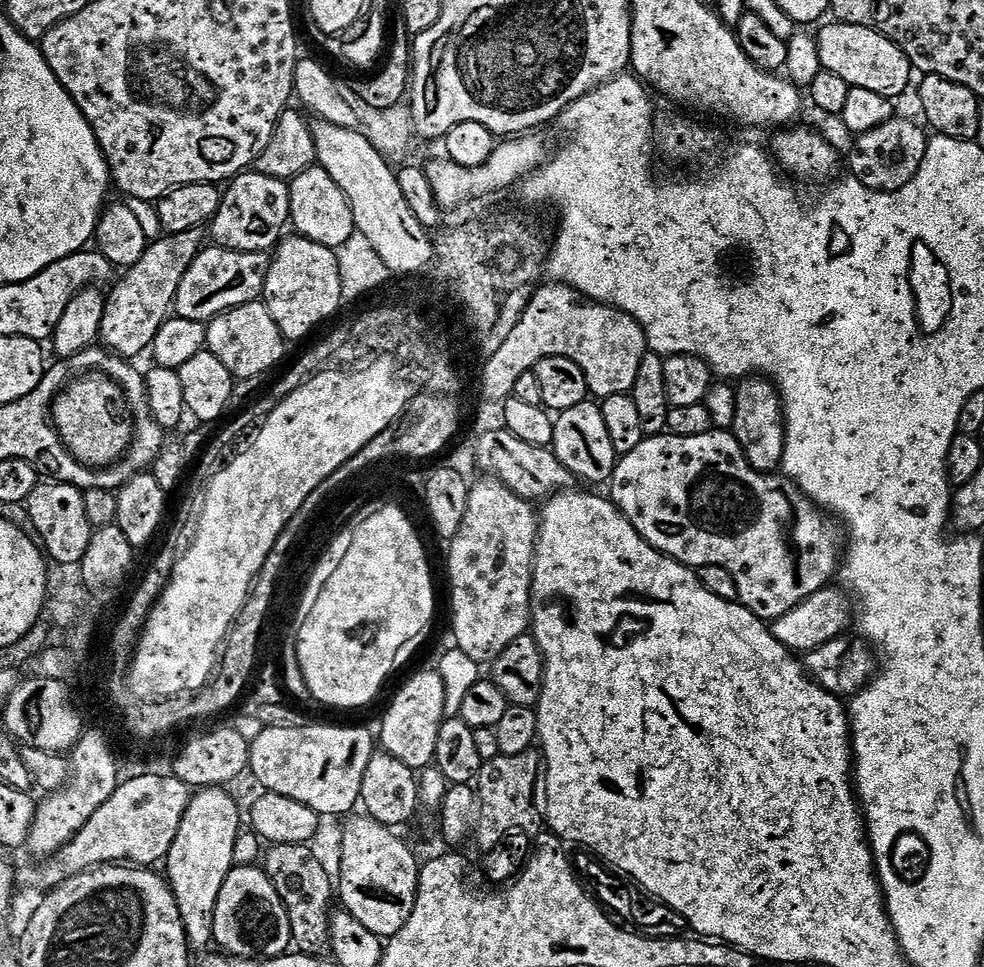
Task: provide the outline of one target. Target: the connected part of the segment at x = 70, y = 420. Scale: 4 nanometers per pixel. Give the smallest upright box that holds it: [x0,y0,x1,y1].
[50,375,134,468]

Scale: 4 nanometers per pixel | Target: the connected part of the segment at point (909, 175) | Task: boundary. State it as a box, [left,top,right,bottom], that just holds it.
[848,118,929,194]

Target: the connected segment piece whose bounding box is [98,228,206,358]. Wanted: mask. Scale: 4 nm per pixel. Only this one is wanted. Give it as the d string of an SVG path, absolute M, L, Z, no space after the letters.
M195 228L185 232L161 235L161 240L153 239L146 254L123 273L120 285L107 297L104 305L104 317L98 337L99 343L105 344L117 357L132 358L149 351L158 334L158 330L169 319L176 303L178 286L190 270L194 258L202 251L206 240L204 228Z

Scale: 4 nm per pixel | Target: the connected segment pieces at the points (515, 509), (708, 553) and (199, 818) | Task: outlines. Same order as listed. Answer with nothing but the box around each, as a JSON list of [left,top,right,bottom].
[[448,478,538,666],[610,430,838,621],[166,788,242,949]]

